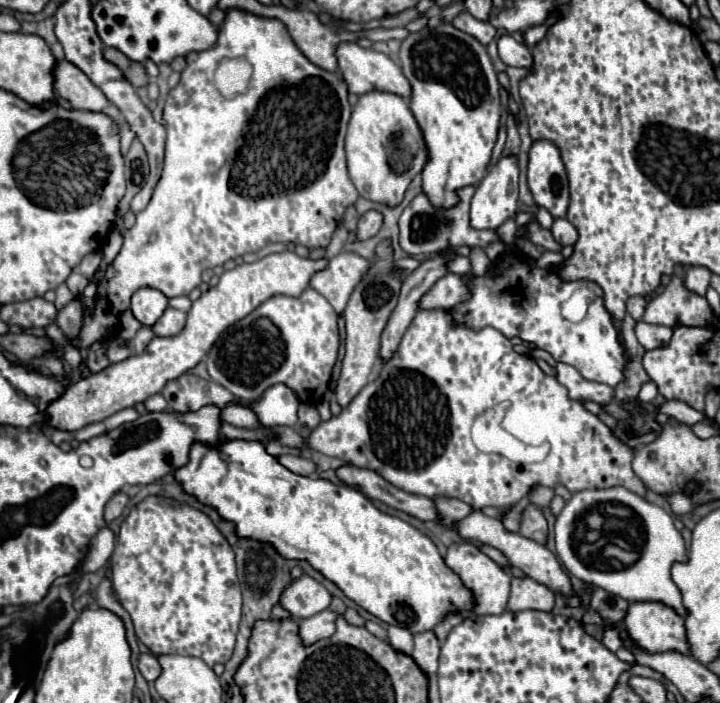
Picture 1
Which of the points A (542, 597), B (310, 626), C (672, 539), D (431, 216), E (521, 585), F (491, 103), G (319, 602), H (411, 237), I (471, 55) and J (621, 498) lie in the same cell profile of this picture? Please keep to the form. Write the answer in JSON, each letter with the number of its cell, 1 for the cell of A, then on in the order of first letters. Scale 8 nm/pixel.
{"A":1,"B":2,"C":3,"D":4,"E":1,"F":5,"G":6,"H":4,"I":5,"J":3}

